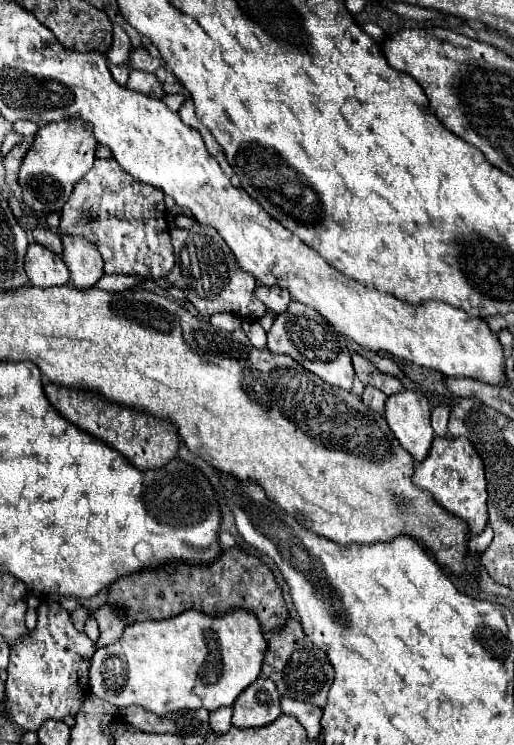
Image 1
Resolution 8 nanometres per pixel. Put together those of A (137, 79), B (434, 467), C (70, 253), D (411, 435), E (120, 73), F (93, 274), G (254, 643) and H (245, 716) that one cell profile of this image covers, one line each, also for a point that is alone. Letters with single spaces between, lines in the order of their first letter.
A
B
C F
D
E
G
H

